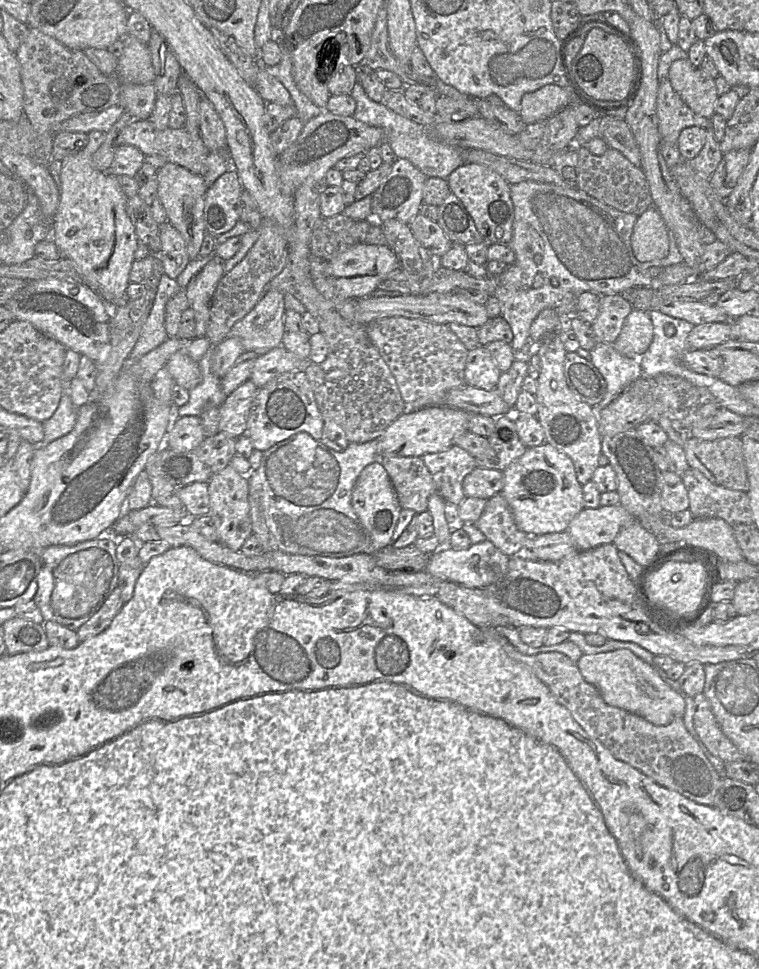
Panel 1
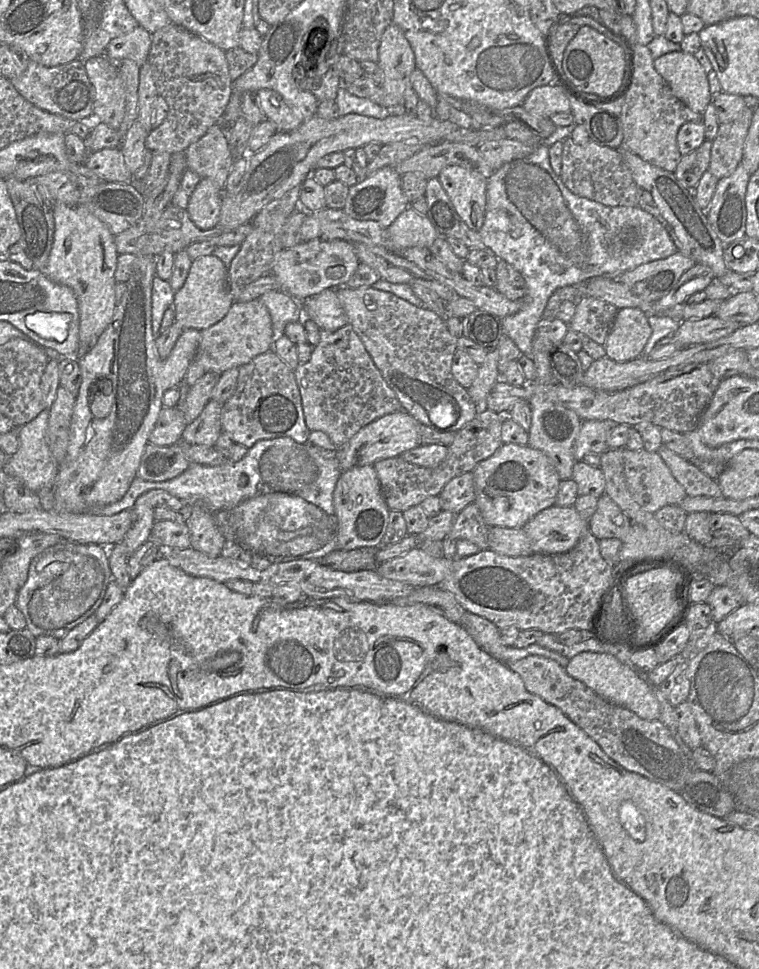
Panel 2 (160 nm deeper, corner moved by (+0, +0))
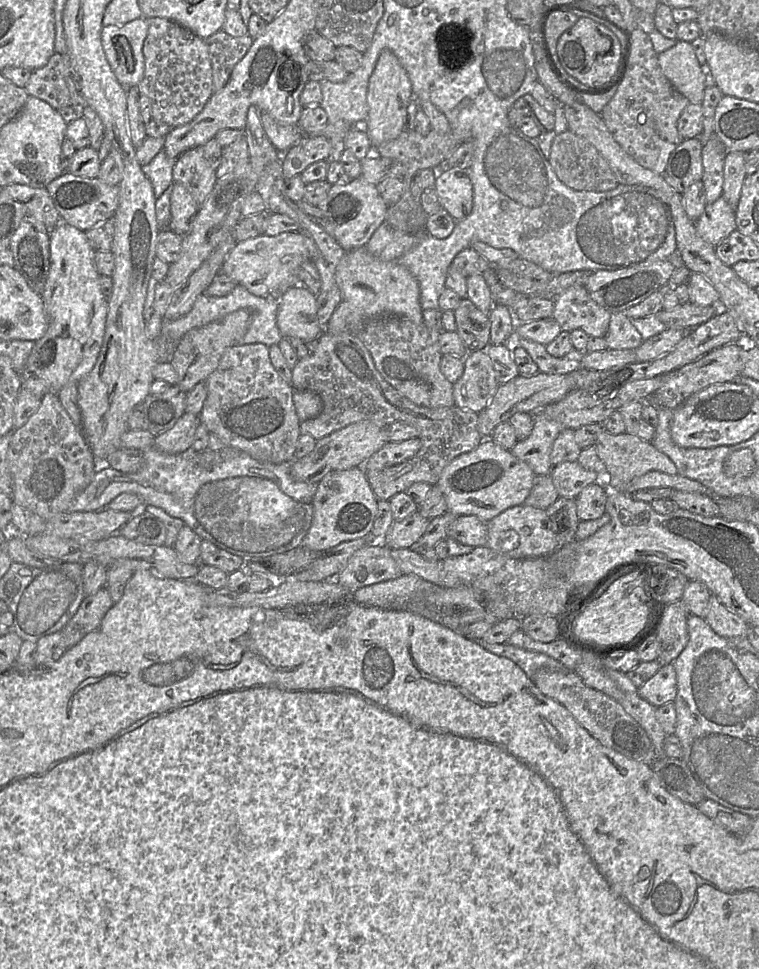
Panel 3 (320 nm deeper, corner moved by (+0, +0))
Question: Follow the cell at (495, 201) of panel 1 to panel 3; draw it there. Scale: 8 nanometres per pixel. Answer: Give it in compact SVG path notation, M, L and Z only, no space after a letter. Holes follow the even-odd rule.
M453 168L440 172L435 180L439 202L454 220L467 217L473 208L473 185L467 172Z

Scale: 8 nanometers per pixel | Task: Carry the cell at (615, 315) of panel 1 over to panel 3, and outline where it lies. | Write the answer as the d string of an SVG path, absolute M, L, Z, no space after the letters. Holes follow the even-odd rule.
M571 286L561 294L553 298L554 311L552 318L555 319L562 331L571 332L576 329L583 330L588 336L605 337L610 321L611 313L598 305L587 292L585 287Z

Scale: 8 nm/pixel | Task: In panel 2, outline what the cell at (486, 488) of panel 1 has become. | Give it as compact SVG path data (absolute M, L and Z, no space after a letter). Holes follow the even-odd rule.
M466 472L452 478L439 494L442 510L459 513L475 501L474 475Z

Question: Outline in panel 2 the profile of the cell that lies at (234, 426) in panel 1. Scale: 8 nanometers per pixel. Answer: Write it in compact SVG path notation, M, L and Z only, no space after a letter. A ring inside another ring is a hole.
M210 400L196 419L188 423L182 433L182 441L191 445L213 446L220 434L223 403Z

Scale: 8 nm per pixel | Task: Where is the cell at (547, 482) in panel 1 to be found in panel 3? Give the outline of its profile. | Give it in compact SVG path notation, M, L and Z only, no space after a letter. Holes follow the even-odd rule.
M485 438L470 452L454 458L442 471L435 484L443 493L448 512L454 515L474 515L488 522L507 508L523 505L530 494L536 474L528 464Z

